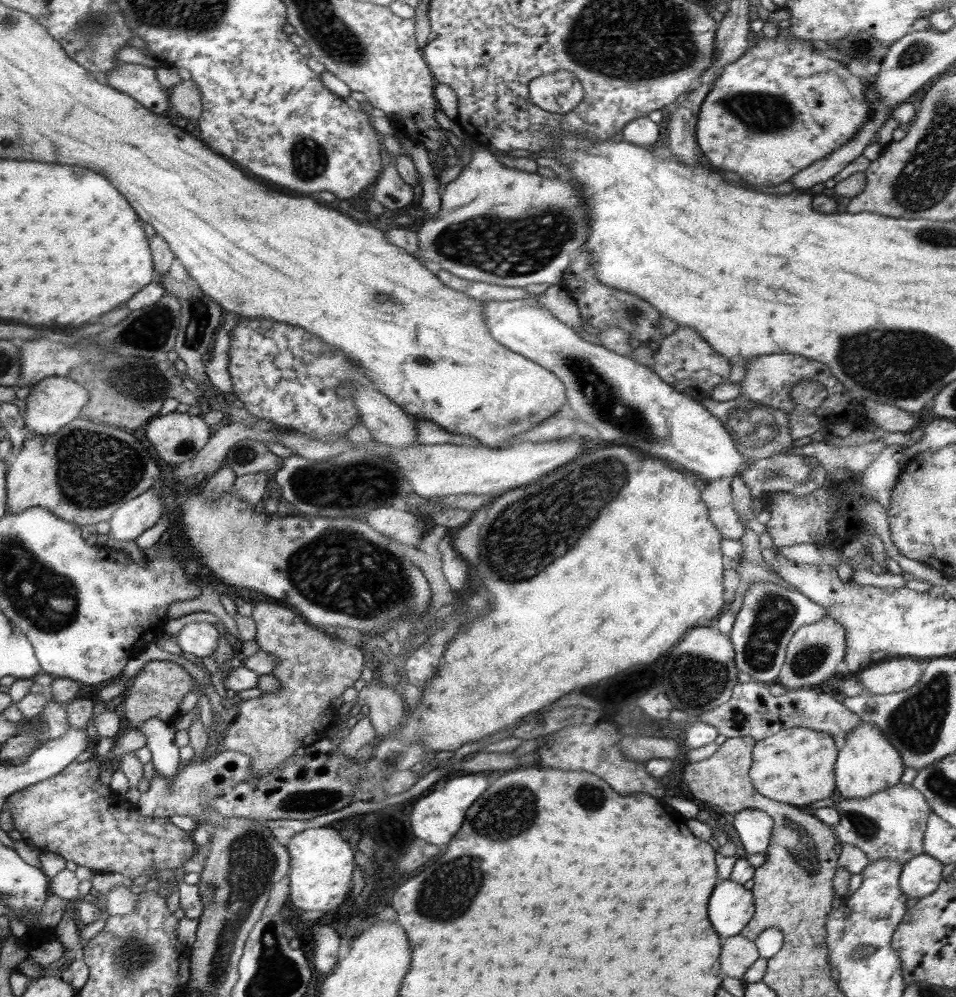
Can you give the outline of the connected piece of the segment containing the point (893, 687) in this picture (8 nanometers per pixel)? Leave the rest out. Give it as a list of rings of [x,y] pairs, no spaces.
[[[898,657],[864,668],[857,673],[857,677],[868,694],[902,692],[918,684],[922,676],[920,663],[920,659]]]

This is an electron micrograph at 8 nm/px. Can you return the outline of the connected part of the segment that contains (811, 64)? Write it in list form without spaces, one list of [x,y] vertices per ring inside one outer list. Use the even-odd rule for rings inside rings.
[[[759,36],[758,39],[756,39],[755,46],[747,49],[745,53],[734,62],[728,63],[724,67],[724,71],[711,85],[712,88],[708,91],[706,98],[701,104],[700,112],[698,113],[696,125],[698,144],[700,144],[702,152],[704,152],[704,156],[708,154],[708,160],[710,160],[714,166],[720,166],[720,168],[726,166],[728,170],[736,172],[738,176],[742,176],[746,182],[752,182],[752,184],[776,186],[776,184],[782,184],[788,181],[791,176],[799,173],[803,168],[807,168],[807,166],[810,166],[813,162],[828,156],[830,153],[837,150],[837,148],[841,148],[850,141],[851,138],[856,138],[862,125],[871,117],[871,103],[866,101],[866,97],[864,96],[867,88],[871,87],[868,81],[863,77],[852,74],[840,61],[819,54],[806,39],[789,39],[779,36],[768,38]]]

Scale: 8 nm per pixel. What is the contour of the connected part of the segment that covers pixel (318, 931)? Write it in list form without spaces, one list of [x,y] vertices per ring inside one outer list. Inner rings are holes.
[[[313,926],[312,936],[316,943],[314,964],[318,972],[329,975],[339,960],[339,942],[342,938],[330,926]]]

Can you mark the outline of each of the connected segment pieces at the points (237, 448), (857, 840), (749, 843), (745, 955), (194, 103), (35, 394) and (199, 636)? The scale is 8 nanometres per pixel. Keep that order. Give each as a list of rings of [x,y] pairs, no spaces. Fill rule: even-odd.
[[[240,439],[225,455],[226,466],[235,476],[256,474],[273,475],[283,466],[283,458],[272,453],[262,441]]]
[[[901,782],[872,794],[868,798],[835,798],[840,814],[839,824],[832,830],[842,845],[856,846],[866,854],[869,862],[889,858],[904,864],[924,853],[923,839],[930,807],[924,795],[912,785]]]
[[[745,809],[734,815],[731,823],[747,855],[766,854],[773,832],[771,816],[762,810]]]
[[[742,935],[725,937],[724,940],[720,954],[722,970],[727,976],[743,981],[744,973],[761,958],[754,941]]]
[[[192,79],[172,86],[169,92],[169,103],[181,118],[199,118],[202,110],[201,94]]]
[[[48,377],[34,384],[29,396],[24,400],[26,406],[25,428],[27,432],[40,436],[52,436],[65,424],[79,417],[80,411],[88,403],[84,385],[66,377]]]
[[[205,620],[188,622],[177,634],[177,643],[183,652],[190,652],[194,656],[213,656],[221,630],[221,627]]]

